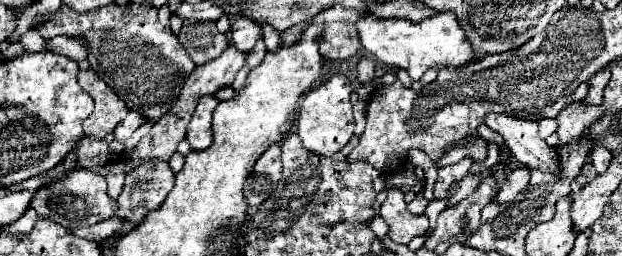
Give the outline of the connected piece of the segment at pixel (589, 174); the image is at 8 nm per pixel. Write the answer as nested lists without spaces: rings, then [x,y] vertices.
[[[586,161],[586,163],[584,163],[584,167],[582,167],[582,171],[580,171],[580,175],[572,181],[572,191],[574,191],[574,193],[578,193],[578,191],[580,191],[584,185],[588,185],[594,177],[596,177],[596,171],[594,171],[592,163],[590,163],[590,161]]]

